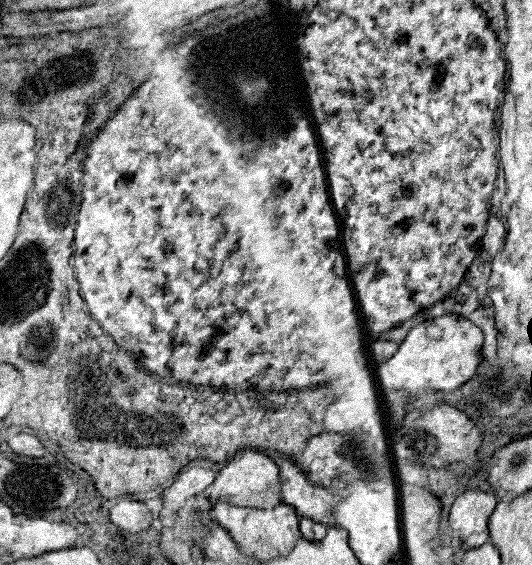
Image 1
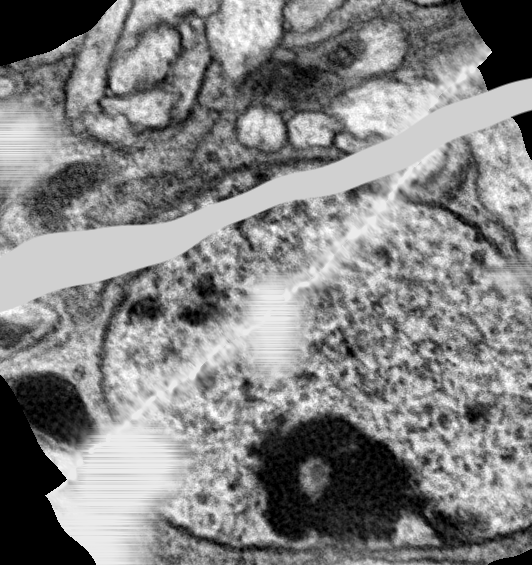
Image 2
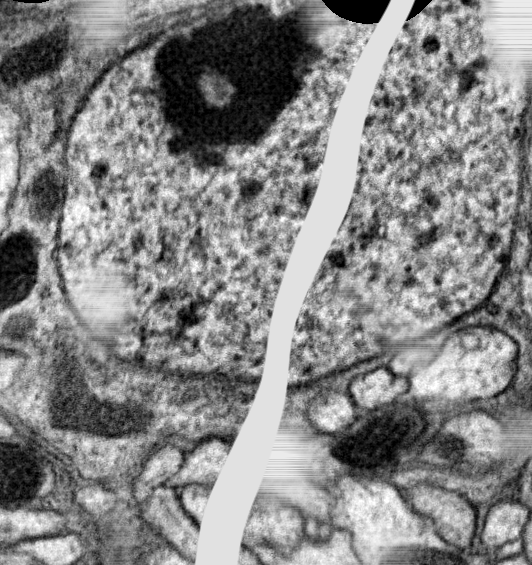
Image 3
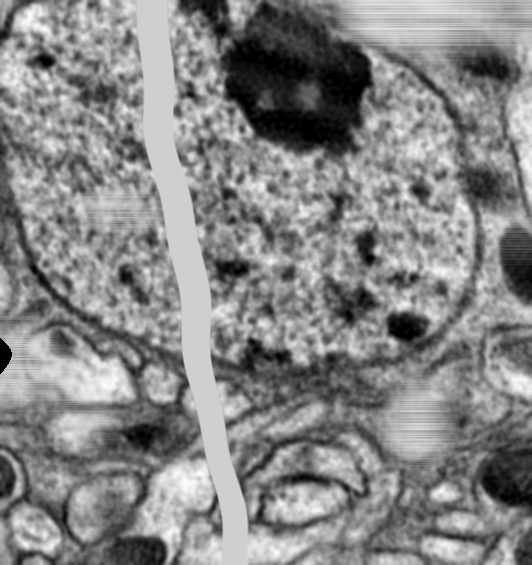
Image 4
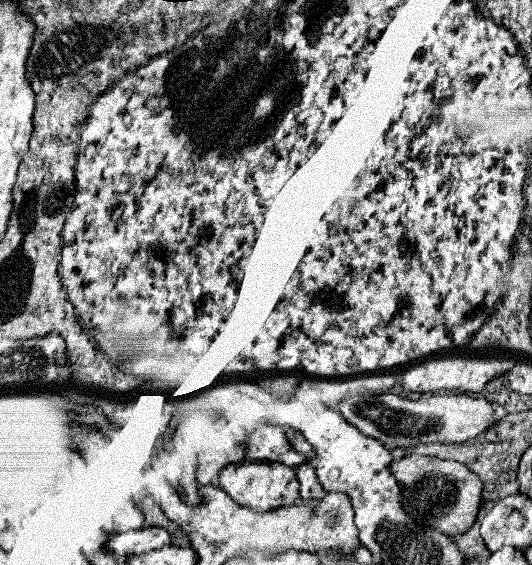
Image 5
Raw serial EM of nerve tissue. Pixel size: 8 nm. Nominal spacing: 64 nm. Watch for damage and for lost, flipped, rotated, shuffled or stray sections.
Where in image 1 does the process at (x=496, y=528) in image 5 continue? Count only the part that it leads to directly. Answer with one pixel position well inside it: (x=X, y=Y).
(x=469, y=515)

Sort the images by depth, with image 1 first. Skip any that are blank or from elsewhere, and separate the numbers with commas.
1, 3, 2, 4, 5

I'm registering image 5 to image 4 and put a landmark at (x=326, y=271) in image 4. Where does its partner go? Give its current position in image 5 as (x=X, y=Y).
(x=204, y=286)

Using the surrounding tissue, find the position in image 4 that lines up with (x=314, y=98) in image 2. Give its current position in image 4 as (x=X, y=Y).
(x=143, y=412)

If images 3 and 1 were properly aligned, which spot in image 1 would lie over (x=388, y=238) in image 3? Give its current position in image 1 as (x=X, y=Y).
(x=359, y=228)

